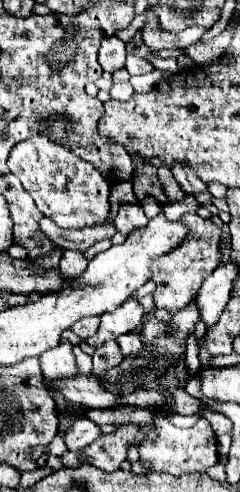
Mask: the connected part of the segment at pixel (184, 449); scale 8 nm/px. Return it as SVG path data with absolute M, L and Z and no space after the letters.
M167 404L149 408L151 420L141 424L143 434L157 434L155 440L145 438L143 444L137 446L139 462L147 466L147 472L207 472L207 468L219 462L217 456L217 438L211 424L205 418L199 418L191 428L177 428L171 424L171 416L175 410Z

